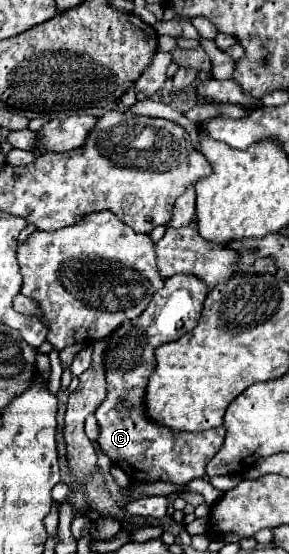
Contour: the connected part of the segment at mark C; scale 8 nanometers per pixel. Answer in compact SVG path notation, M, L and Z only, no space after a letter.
M172 276L164 282L164 288L158 290L148 304L148 310L144 310L138 318L124 322L120 328L116 328L108 336L108 348L104 352L104 364L106 364L106 380L108 380L108 396L96 410L96 418L100 424L100 438L98 446L100 450L112 460L112 464L120 466L134 482L174 482L174 484L188 484L194 478L204 476L206 464L214 458L214 454L220 450L224 444L224 434L226 430L222 426L206 430L206 432L184 432L176 434L174 430L168 430L166 426L160 426L156 422L150 422L144 412L144 386L154 372L156 360L154 360L154 350L162 346L164 342L178 340L184 336L188 330L192 330L198 324L198 318L202 314L202 304L208 294L208 286L200 282L200 278L192 276Z

